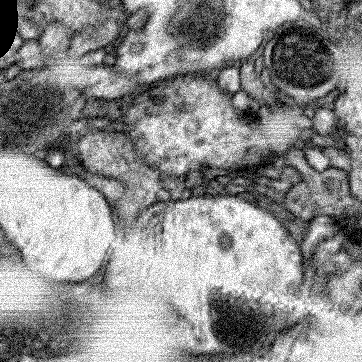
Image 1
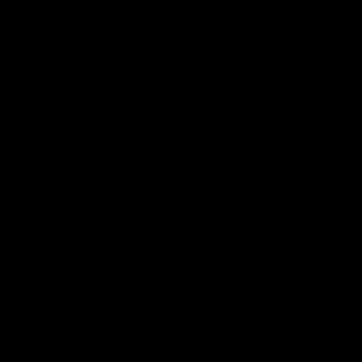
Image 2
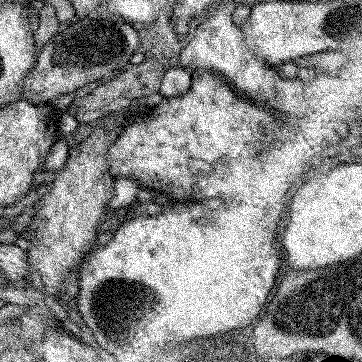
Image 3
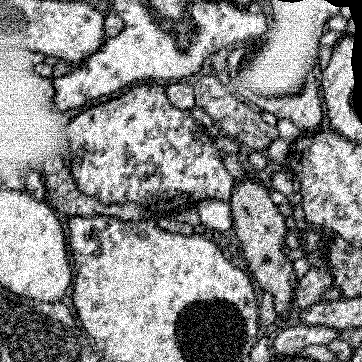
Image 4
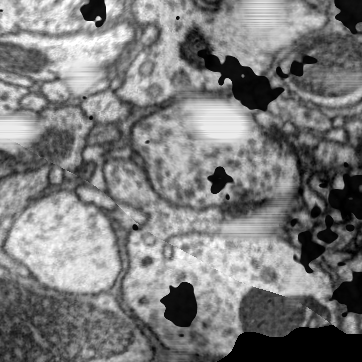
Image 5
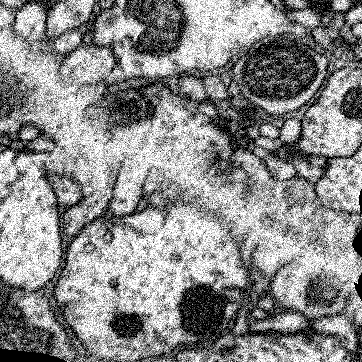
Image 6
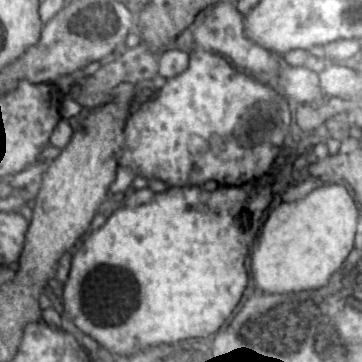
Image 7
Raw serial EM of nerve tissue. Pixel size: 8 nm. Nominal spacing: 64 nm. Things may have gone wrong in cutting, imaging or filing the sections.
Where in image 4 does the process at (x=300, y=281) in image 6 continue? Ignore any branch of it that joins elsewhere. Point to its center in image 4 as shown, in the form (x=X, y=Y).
(x=361, y=312)

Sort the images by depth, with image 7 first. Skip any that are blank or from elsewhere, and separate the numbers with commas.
7, 3, 4, 5, 1, 6

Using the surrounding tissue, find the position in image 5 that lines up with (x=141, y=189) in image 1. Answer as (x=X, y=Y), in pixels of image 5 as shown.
(x=175, y=219)

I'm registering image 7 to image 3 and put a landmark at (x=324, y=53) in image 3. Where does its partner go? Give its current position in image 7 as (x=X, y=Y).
(x=336, y=43)

